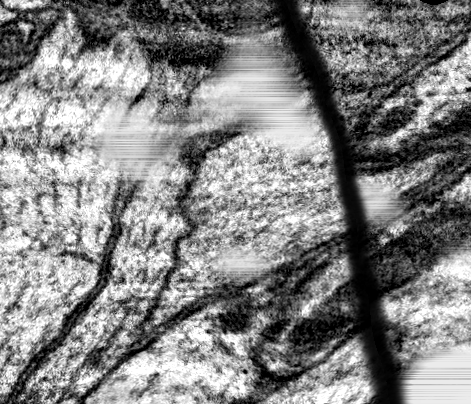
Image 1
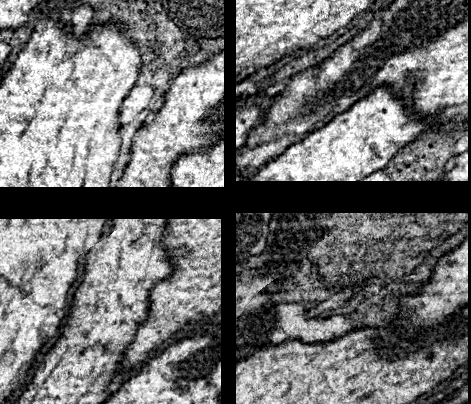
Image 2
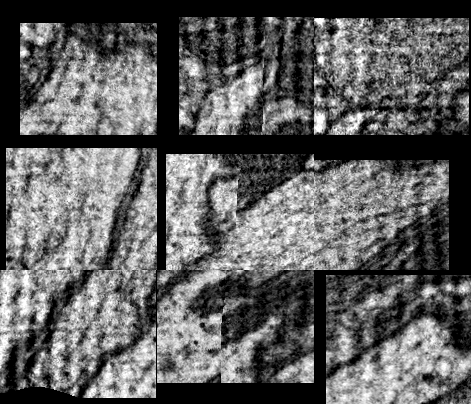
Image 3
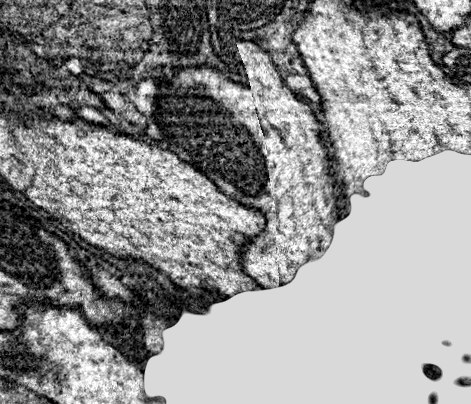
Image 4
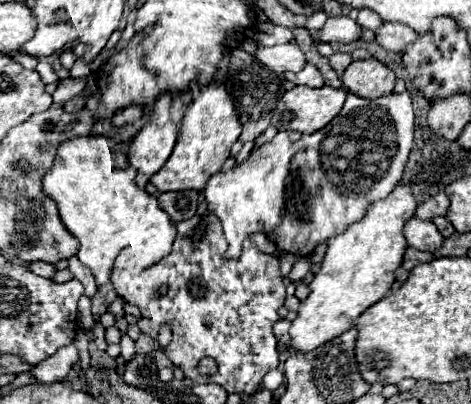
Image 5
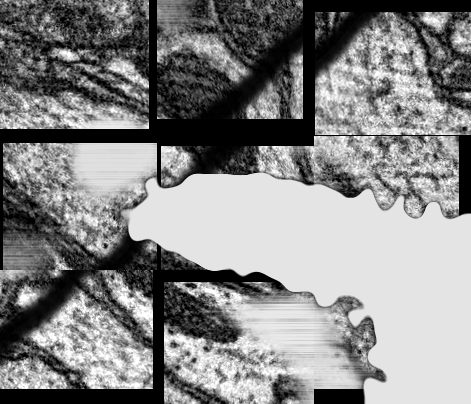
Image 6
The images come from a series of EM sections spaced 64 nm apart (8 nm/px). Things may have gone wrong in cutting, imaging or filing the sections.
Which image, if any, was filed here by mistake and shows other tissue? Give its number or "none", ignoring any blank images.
5

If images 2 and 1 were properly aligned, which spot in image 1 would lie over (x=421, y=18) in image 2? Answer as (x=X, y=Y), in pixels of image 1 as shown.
(x=412, y=252)

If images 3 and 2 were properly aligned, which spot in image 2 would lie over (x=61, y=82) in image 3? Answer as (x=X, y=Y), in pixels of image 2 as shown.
(x=34, y=57)

